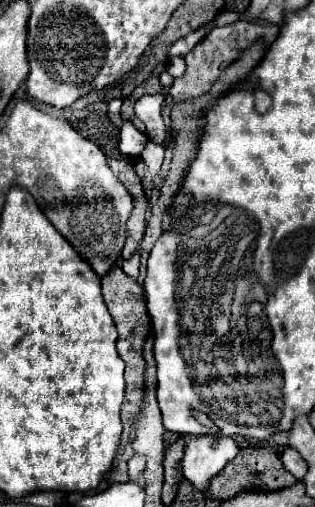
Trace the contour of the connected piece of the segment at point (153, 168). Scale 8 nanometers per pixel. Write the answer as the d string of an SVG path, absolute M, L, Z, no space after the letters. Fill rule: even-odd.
M147 142L145 150L141 152L141 160L145 162L147 166L147 172L145 172L145 178L141 180L141 186L143 190L149 190L153 186L153 180L157 178L159 170L161 170L161 164L163 164L163 154L165 154L165 146L157 146L153 142Z

